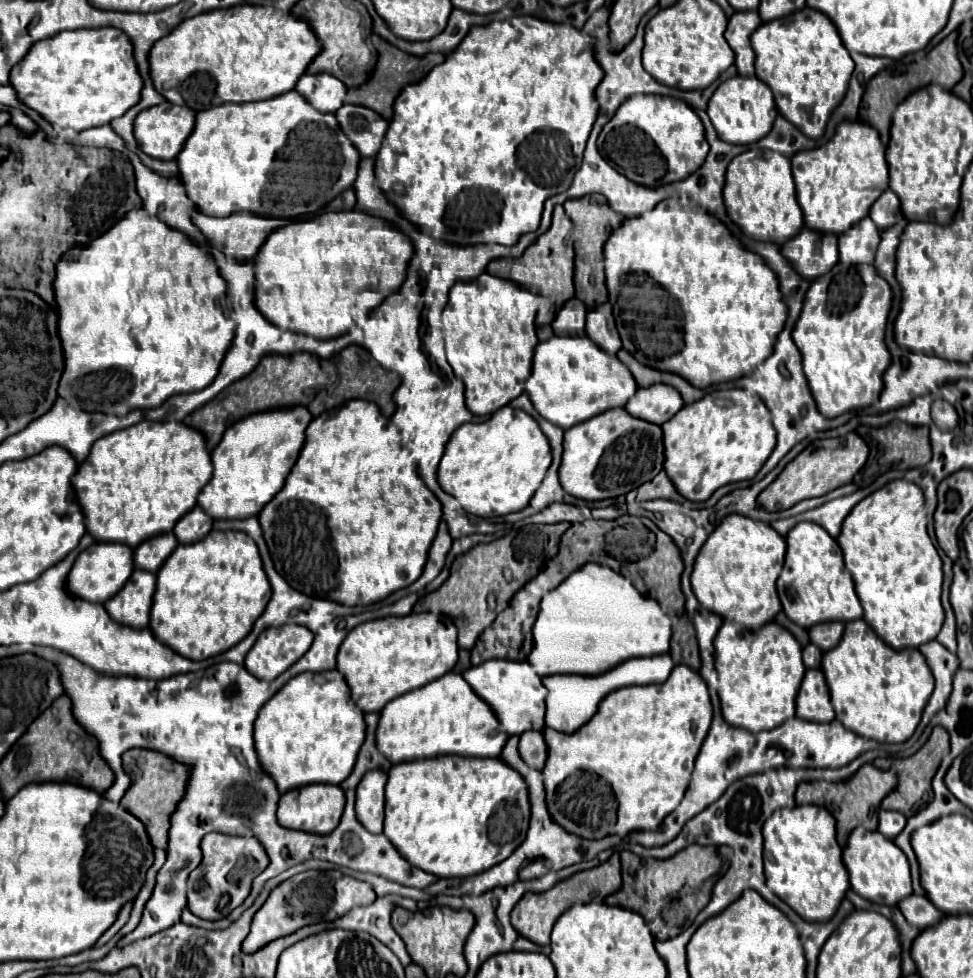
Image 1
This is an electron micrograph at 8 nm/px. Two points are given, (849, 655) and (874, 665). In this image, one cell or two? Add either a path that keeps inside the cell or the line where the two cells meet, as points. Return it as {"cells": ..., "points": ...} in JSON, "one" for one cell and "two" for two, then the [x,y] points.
{"cells":"one","points":[[854,667],[871,679]]}

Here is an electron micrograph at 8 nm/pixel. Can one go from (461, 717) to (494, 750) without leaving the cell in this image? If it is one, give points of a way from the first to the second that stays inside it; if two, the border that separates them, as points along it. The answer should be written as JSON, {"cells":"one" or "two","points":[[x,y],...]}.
{"cells":"one","points":[[466,745]]}

